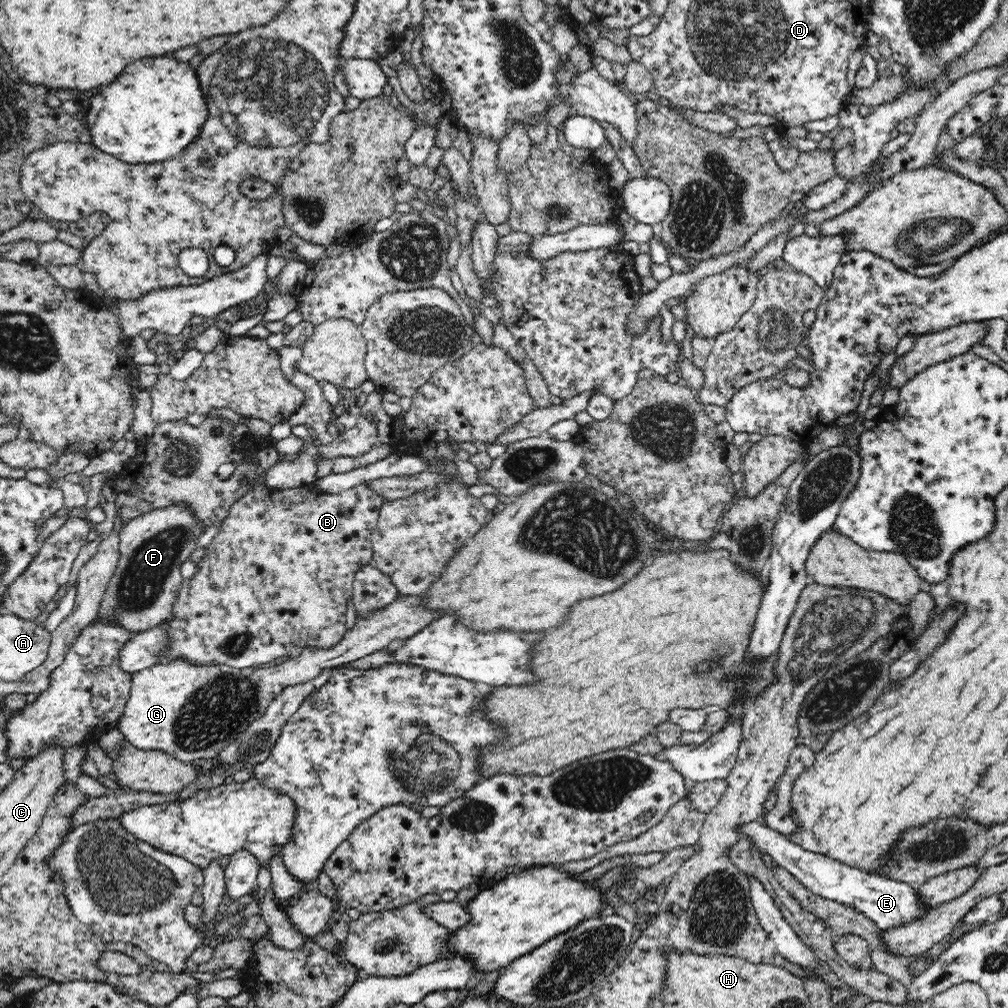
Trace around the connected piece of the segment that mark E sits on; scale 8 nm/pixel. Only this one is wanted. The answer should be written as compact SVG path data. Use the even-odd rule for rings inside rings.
M761 820L740 825L739 832L742 836L749 838L749 841L753 842L762 854L769 854L773 862L790 872L793 880L803 884L822 898L834 900L834 903L852 907L864 913L882 931L912 922L914 919L923 917L927 912L932 912L932 907L926 907L919 899L917 886L890 880L876 873L867 873L832 857L804 850L800 845L788 840L788 837L782 833L766 826Z

